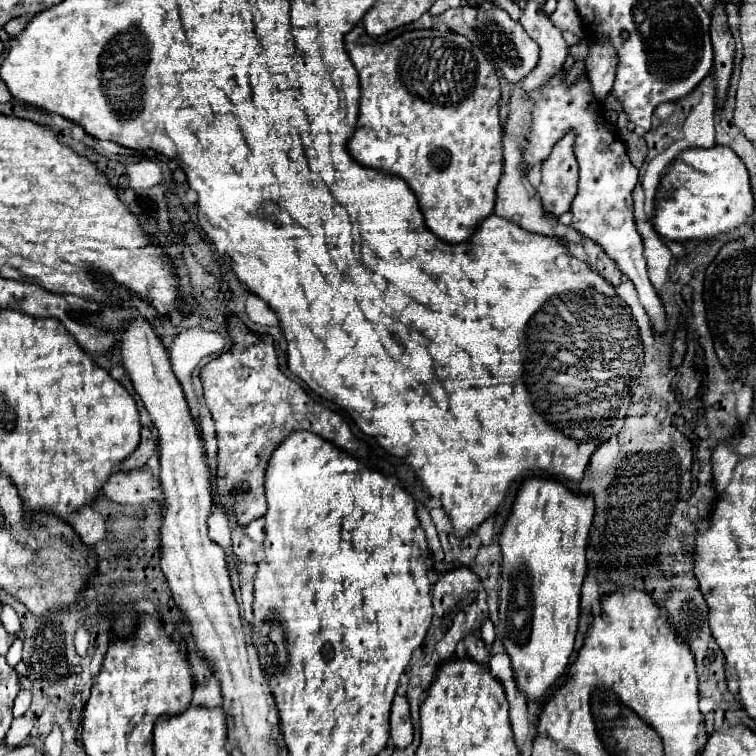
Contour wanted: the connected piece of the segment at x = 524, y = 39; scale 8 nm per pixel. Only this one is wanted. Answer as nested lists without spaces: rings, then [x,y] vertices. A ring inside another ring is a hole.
[[[482,3],[476,7],[476,27],[480,49],[486,53],[486,57],[504,73],[508,83],[518,83],[522,81],[528,71],[536,67],[538,61],[538,45],[532,43],[528,33],[522,29],[518,21],[514,21],[506,11],[494,7],[492,3]]]

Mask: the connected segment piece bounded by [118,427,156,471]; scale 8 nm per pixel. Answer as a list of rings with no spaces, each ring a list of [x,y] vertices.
[[[142,427],[142,433],[140,433],[140,445],[136,447],[134,455],[128,455],[128,459],[124,459],[124,461],[120,463],[118,469],[130,471],[130,469],[136,469],[136,467],[144,467],[146,461],[152,457],[154,449],[156,449],[156,443],[154,443],[154,439],[152,439],[150,429],[148,429],[148,427]]]

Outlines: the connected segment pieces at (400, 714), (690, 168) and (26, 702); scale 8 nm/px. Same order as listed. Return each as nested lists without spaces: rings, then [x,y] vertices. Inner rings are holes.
[[[402,695],[394,697],[390,713],[390,739],[394,747],[408,747],[414,739],[414,727],[410,719],[408,699]]]
[[[724,145],[678,153],[660,179],[654,199],[656,203],[650,217],[652,227],[670,241],[712,239],[740,227],[754,213],[748,171],[744,163],[740,163],[740,157]]]
[[[22,691],[16,701],[14,701],[14,717],[22,717],[28,707],[30,707],[30,701],[32,701],[32,693],[30,691]]]

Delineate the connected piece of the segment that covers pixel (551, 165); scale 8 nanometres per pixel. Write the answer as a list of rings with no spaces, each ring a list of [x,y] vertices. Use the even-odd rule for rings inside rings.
[[[572,133],[556,143],[550,157],[542,163],[542,181],[536,189],[544,213],[558,219],[570,211],[572,199],[576,197],[578,163],[572,149]]]

